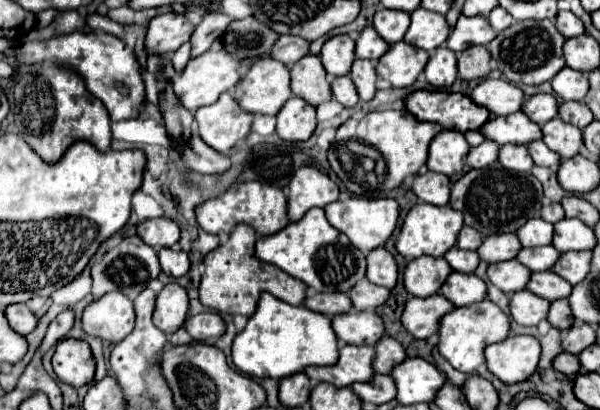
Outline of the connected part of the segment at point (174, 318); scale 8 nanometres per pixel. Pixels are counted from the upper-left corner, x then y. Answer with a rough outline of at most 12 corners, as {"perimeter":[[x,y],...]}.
{"perimeter":[[177,282],[155,298],[153,324],[165,334],[183,326],[189,300]]}

